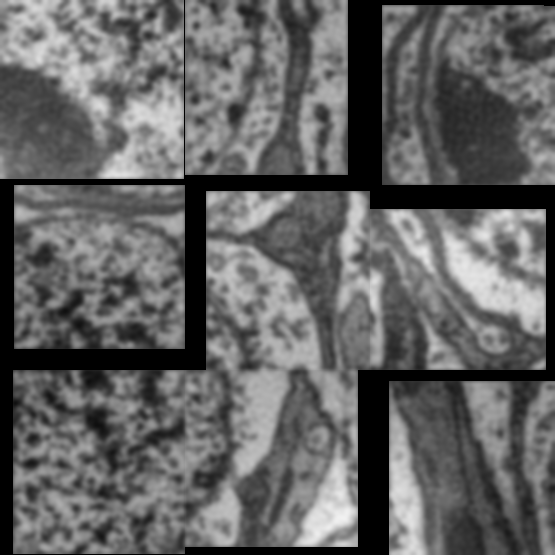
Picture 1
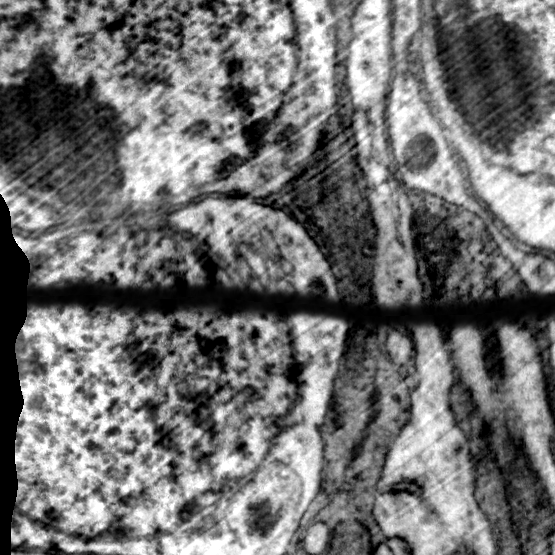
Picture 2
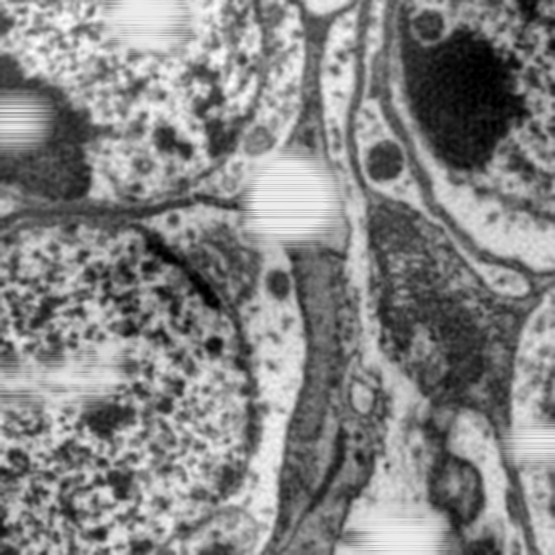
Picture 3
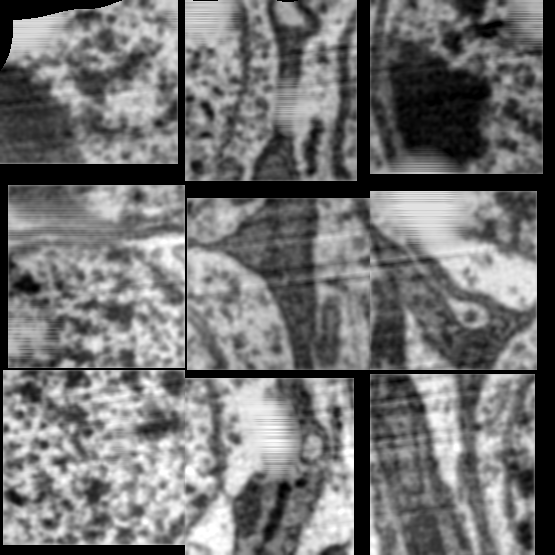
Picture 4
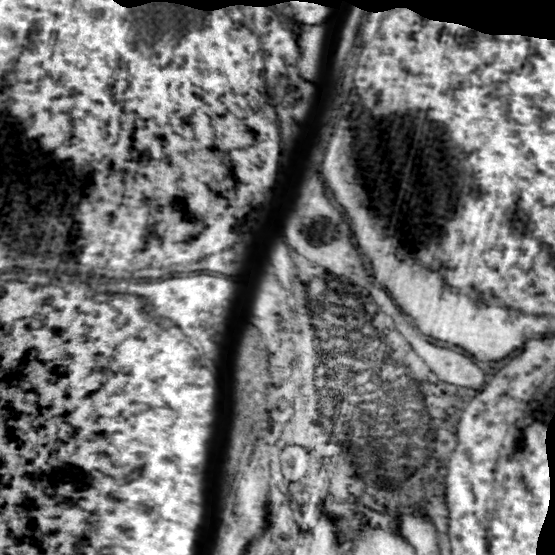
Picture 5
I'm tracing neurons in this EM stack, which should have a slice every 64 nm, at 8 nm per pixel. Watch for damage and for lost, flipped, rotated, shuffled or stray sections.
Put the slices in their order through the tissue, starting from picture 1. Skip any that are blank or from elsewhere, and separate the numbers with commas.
1, 4, 2, 3, 5

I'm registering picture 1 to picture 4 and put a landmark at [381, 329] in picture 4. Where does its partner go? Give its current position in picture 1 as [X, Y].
[401, 352]

